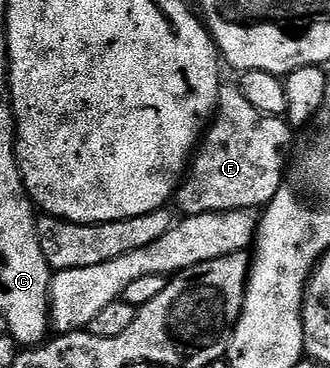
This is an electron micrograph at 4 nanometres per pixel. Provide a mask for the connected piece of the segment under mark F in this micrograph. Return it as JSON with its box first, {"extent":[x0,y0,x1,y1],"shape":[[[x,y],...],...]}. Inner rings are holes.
{"extent":[173,82,293,216],"shape":[[[224,82],[219,89],[219,106],[216,107],[215,114],[206,128],[205,134],[202,136],[193,158],[190,160],[189,177],[184,178],[180,182],[173,196],[174,206],[179,206],[183,210],[182,214],[184,216],[200,215],[206,211],[209,213],[221,213],[222,211],[251,211],[266,208],[267,204],[273,201],[275,194],[279,192],[279,186],[283,184],[284,178],[288,174],[289,158],[287,159],[287,154],[291,151],[291,134],[293,134],[293,128],[287,122],[286,118],[277,115],[266,115],[265,113],[261,113],[261,109],[253,109],[253,105],[249,105],[248,99],[245,98],[245,93],[241,93],[241,89],[234,82]]]}

